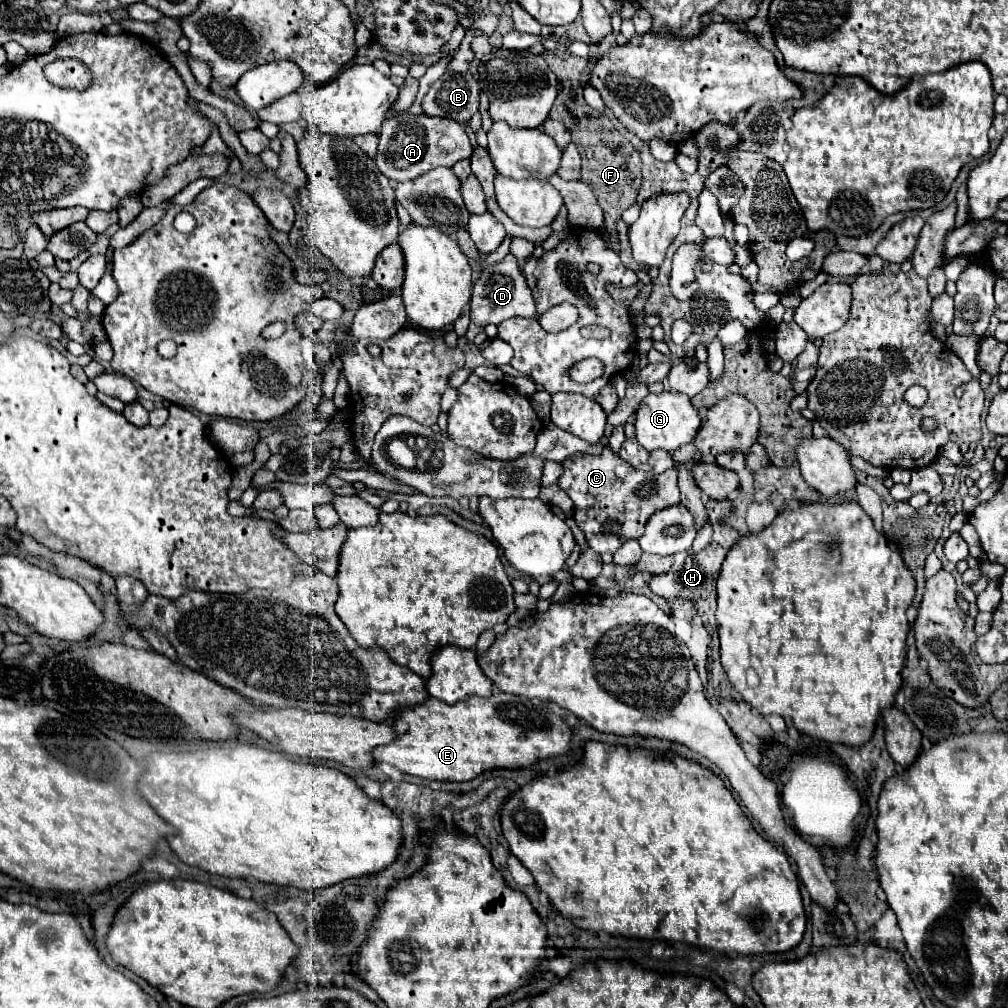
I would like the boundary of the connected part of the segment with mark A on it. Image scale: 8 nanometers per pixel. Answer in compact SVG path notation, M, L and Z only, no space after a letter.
M399 114L385 120L379 132L379 150L375 156L377 168L395 182L413 180L437 166L451 168L455 162L469 158L473 146L465 134L465 128L449 118L431 118L431 116L413 116Z

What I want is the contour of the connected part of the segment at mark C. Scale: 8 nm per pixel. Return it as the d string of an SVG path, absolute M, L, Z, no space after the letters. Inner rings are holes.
M605 446L599 456L577 452L577 456L569 456L569 460L563 460L561 468L563 474L559 476L557 484L573 500L573 518L583 530L587 546L597 554L615 552L625 540L639 538L643 534L645 520L653 512L679 502L679 498L675 496L679 490L671 486L671 482L675 482L675 470L665 476L655 472L641 472L621 460L609 446Z

